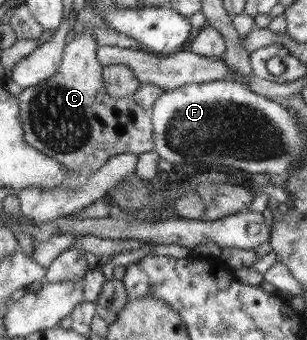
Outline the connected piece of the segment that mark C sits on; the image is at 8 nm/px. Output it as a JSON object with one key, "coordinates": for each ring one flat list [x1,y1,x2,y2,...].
{"coordinates":[[82,29,72,32,58,64,58,72,54,72,54,76,48,78,43,86,39,83,38,86,26,87,18,98,26,143,62,163,68,171,84,177,95,173,110,157,122,152,139,155,154,150,151,111,143,110,133,97,114,99,113,96,108,96,102,78,104,66,98,60,97,48,90,32,82,32]]}

